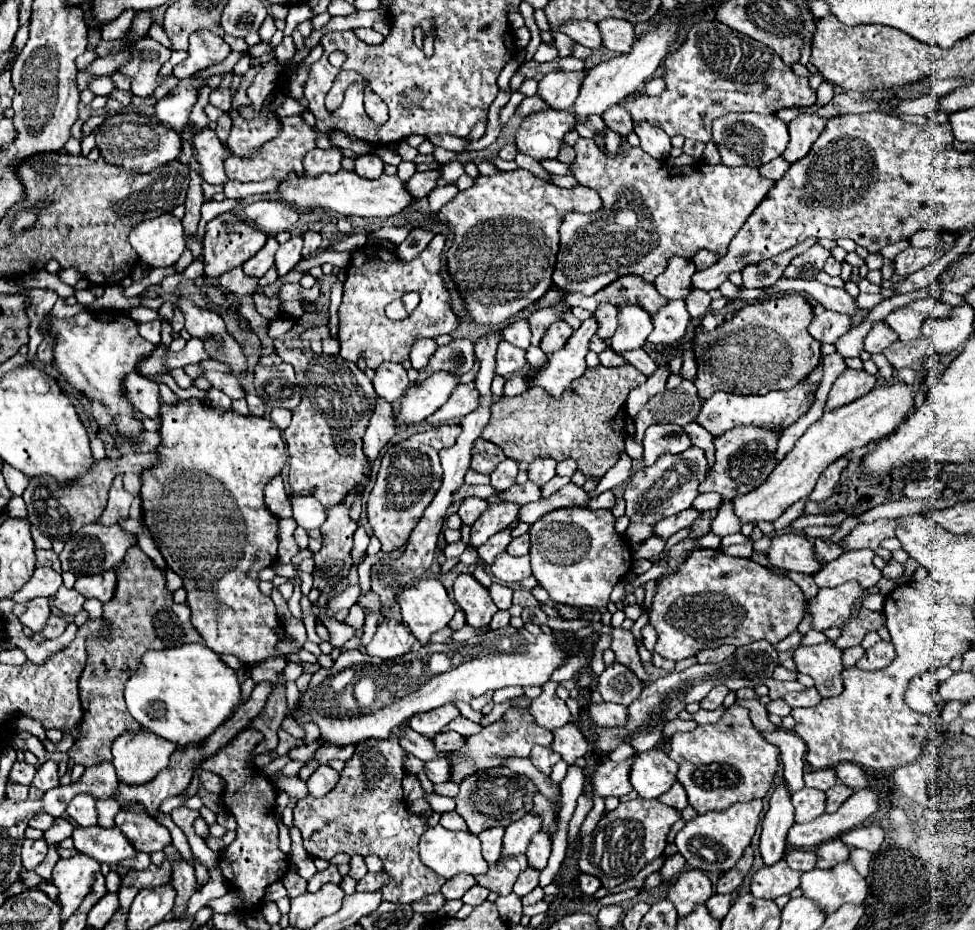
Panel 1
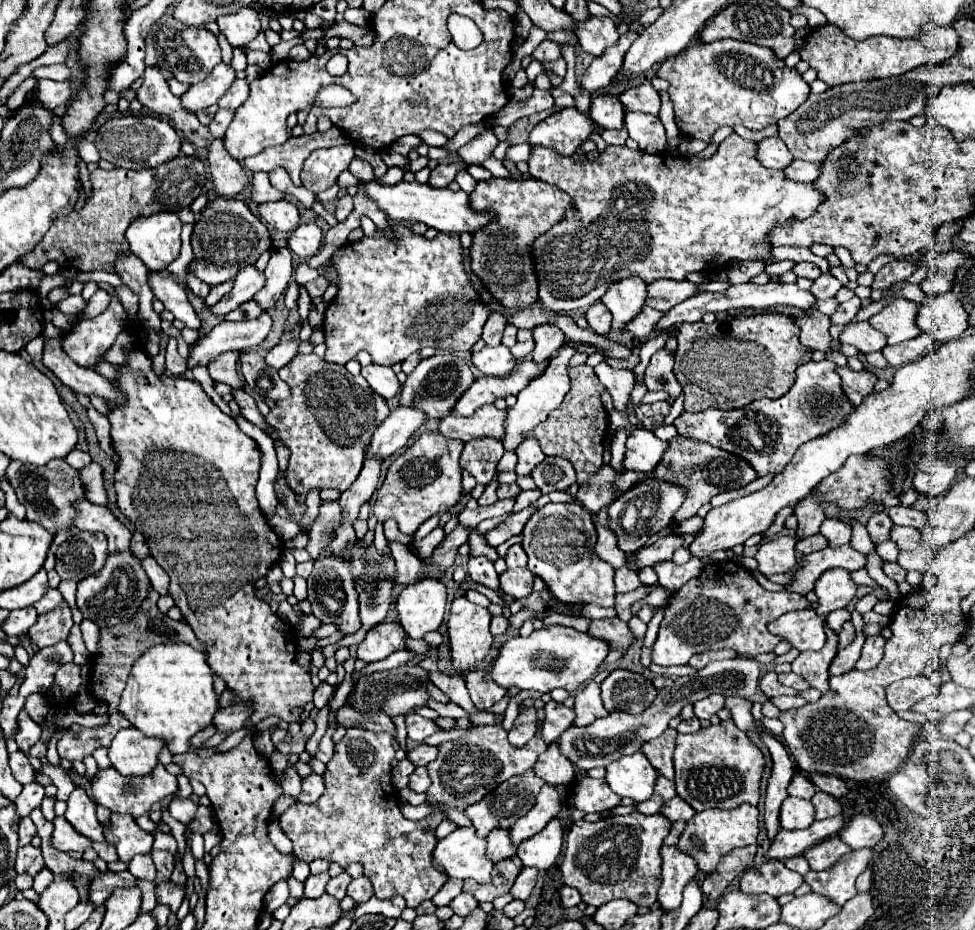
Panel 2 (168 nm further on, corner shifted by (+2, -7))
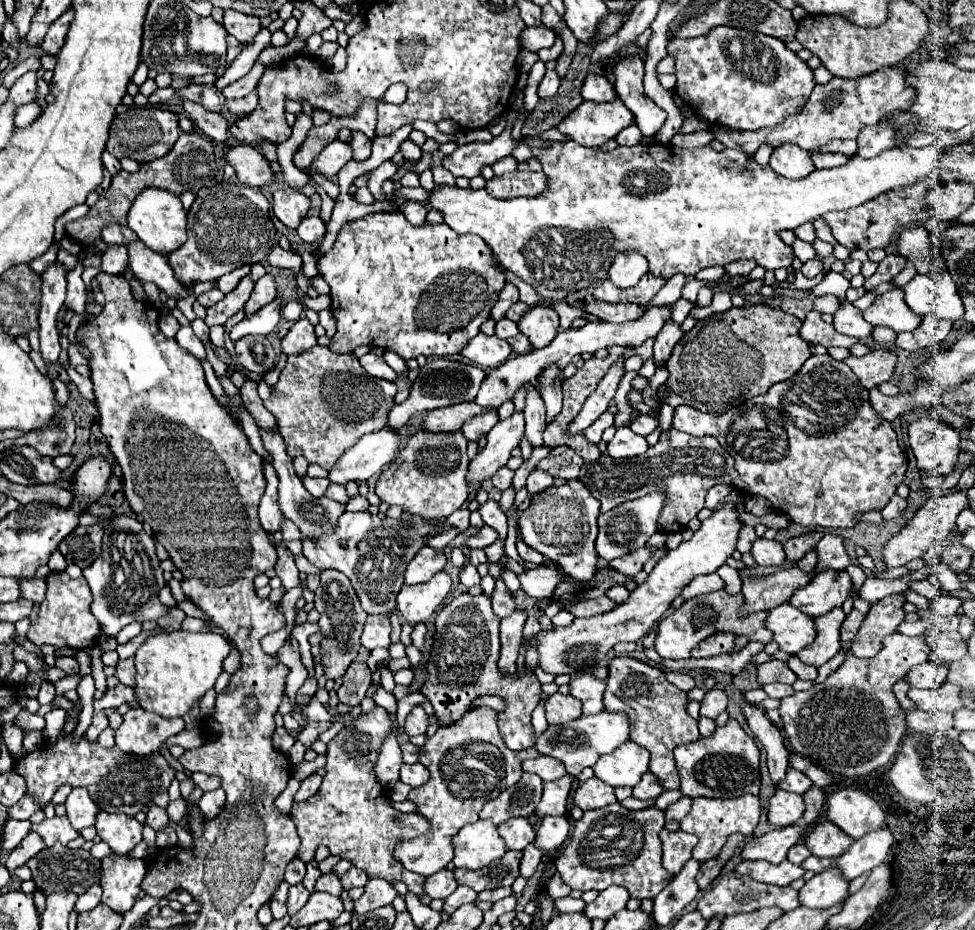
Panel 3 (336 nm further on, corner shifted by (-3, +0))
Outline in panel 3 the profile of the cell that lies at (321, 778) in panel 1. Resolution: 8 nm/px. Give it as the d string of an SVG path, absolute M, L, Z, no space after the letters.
M318 773L308 775L308 777L302 781L302 785L300 785L298 793L294 795L294 799L296 799L296 801L306 801L308 797L312 797L312 795L318 791L320 783L322 783L322 777L320 777Z

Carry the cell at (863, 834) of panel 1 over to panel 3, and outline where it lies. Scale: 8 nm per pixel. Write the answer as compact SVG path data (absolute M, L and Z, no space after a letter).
M840 789L826 801L826 817L852 839L884 825L882 807L860 789Z

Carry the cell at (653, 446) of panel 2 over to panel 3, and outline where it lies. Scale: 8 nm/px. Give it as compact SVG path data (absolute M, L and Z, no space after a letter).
M622 427L616 431L612 441L608 443L608 453L614 459L626 459L626 457L638 457L648 451L646 437L634 433L630 427Z

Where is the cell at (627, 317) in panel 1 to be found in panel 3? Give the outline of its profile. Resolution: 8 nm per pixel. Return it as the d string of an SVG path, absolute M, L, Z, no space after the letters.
M620 253L616 255L608 277L610 281L620 287L620 289L630 289L638 285L638 279L642 279L642 275L648 273L648 263L642 255L638 253Z

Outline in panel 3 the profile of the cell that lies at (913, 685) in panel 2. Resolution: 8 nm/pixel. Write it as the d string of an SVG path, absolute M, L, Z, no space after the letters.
M926 661L918 667L912 667L904 679L908 681L910 687L916 689L936 689L946 681L946 675L948 675L946 665L936 665L932 661Z

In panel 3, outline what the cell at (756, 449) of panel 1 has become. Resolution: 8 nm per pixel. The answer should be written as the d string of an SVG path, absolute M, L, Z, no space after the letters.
M670 429L662 433L660 441L654 447L650 447L644 455L630 457L630 459L600 457L594 463L584 463L578 479L602 503L604 513L620 503L648 495L656 489L666 491L668 503L660 513L658 529L672 533L672 531L678 531L678 529L672 529L672 523L686 527L688 521L698 515L698 511L704 507L704 499L710 487L714 487L716 483L724 483L732 487L736 477L738 477L738 471L734 467L734 457L714 437L710 435L694 437L694 435L686 435L682 431Z

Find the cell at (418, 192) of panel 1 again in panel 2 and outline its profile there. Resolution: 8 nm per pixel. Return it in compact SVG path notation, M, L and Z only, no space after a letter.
M441 162L441 164L431 172L429 184L435 186L435 188L447 188L447 186L455 180L457 172L467 170L467 166L469 166L467 162Z

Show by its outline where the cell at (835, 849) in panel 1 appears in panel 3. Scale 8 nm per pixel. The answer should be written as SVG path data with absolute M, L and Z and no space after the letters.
M828 819L818 821L806 835L806 847L816 857L838 857L850 849L854 839L850 839L842 829L834 827Z

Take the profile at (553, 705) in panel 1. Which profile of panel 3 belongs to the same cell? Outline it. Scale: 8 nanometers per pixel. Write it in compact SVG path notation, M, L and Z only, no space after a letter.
M554 693L546 699L544 707L546 707L546 717L550 725L564 725L582 715L582 703L572 695Z

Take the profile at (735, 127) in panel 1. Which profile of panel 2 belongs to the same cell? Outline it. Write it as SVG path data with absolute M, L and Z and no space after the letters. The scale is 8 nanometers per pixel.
M777 136L759 142L757 158L765 168L773 168L773 170L785 170L795 160L789 148L785 146L785 142L781 142L781 138Z

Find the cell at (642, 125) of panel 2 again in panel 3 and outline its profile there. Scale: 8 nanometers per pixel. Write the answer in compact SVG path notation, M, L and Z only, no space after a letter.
M638 57L622 59L614 65L614 89L634 115L634 123L642 131L644 137L652 139L666 121L666 111L662 111L656 103L646 99L642 89L644 63Z

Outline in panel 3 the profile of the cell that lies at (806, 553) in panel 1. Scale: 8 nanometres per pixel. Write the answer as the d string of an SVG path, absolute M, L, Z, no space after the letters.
M756 539L752 545L752 555L758 565L768 567L768 565L782 565L786 561L784 555L784 545L776 539Z

